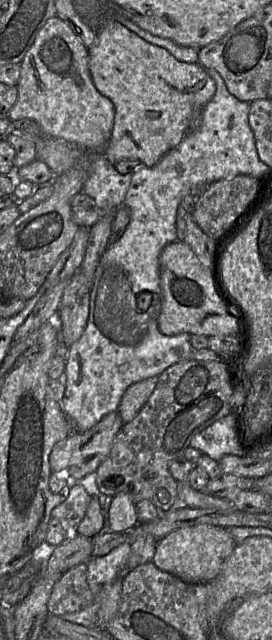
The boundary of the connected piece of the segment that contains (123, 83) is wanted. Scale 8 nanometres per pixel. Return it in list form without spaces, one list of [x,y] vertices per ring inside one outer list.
[[[112,16],[108,17],[96,30],[96,42],[88,49],[93,83],[113,103],[115,110],[111,137],[104,154],[113,165],[121,160],[137,160],[146,167],[153,167],[186,136],[192,112],[205,107],[212,99],[216,91],[215,82],[200,63],[178,61],[165,49],[148,43]]]

